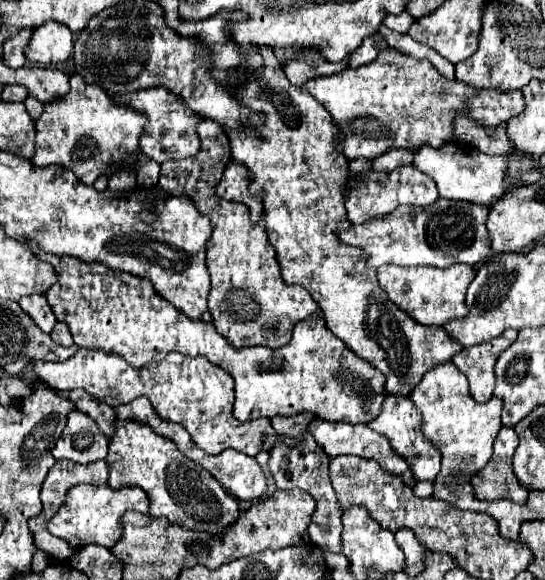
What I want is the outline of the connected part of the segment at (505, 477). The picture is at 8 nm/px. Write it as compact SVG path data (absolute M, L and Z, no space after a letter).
M503 425L495 437L491 461L471 479L477 499L495 501L495 499L509 497L515 503L525 503L529 489L521 487L511 467L511 457L513 457L517 443L519 439L517 439L515 429L513 427L509 429Z

